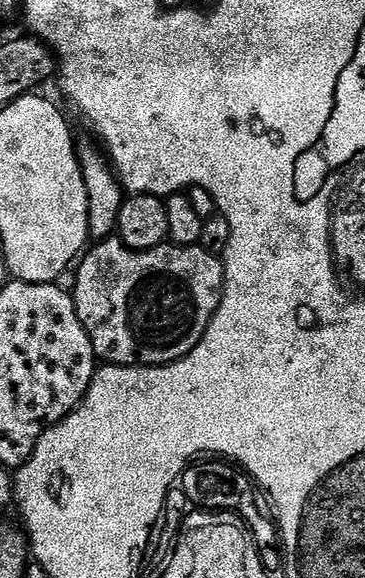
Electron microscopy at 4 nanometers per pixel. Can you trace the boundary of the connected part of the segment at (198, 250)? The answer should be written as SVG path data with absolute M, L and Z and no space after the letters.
M102 239L95 245L98 246L94 250L91 248L77 262L78 278L74 281L72 296L80 323L88 331L94 356L99 362L108 365L171 365L202 342L204 331L222 301L222 284L226 276L219 254L210 253L201 244L163 243L144 251L130 249L117 239Z

